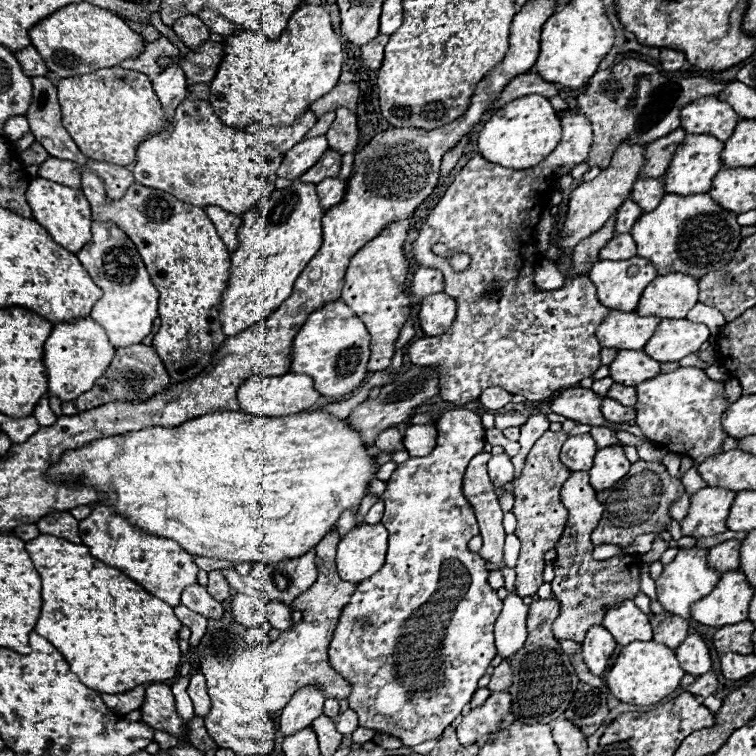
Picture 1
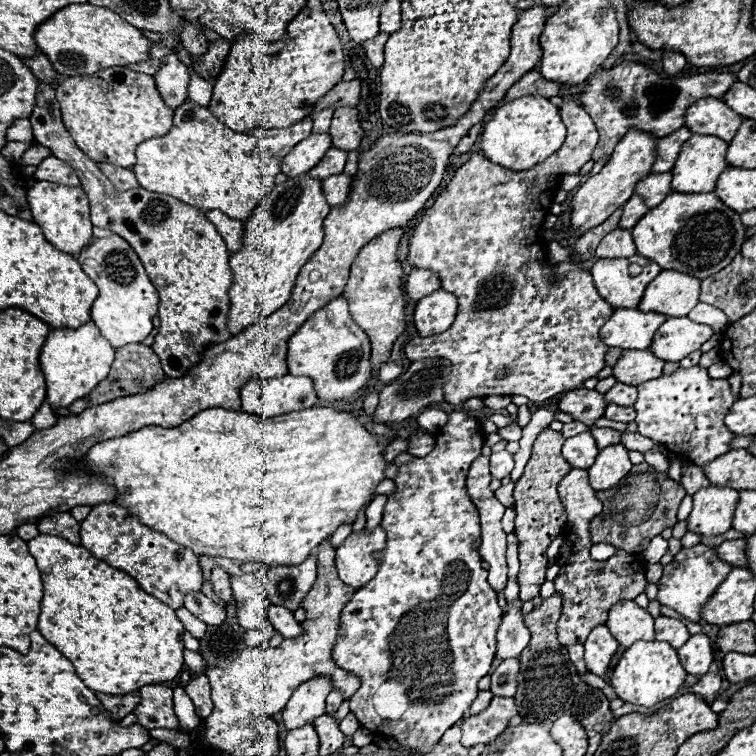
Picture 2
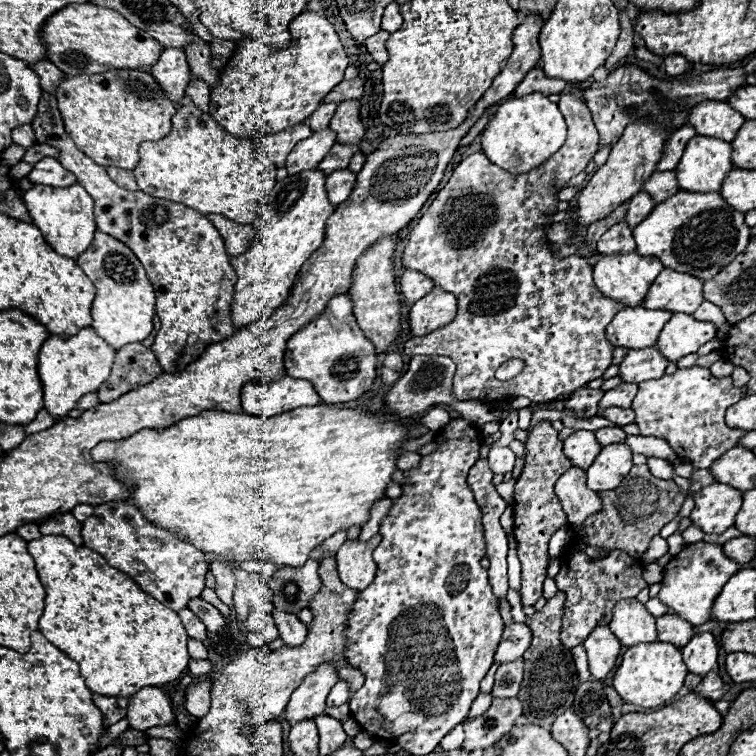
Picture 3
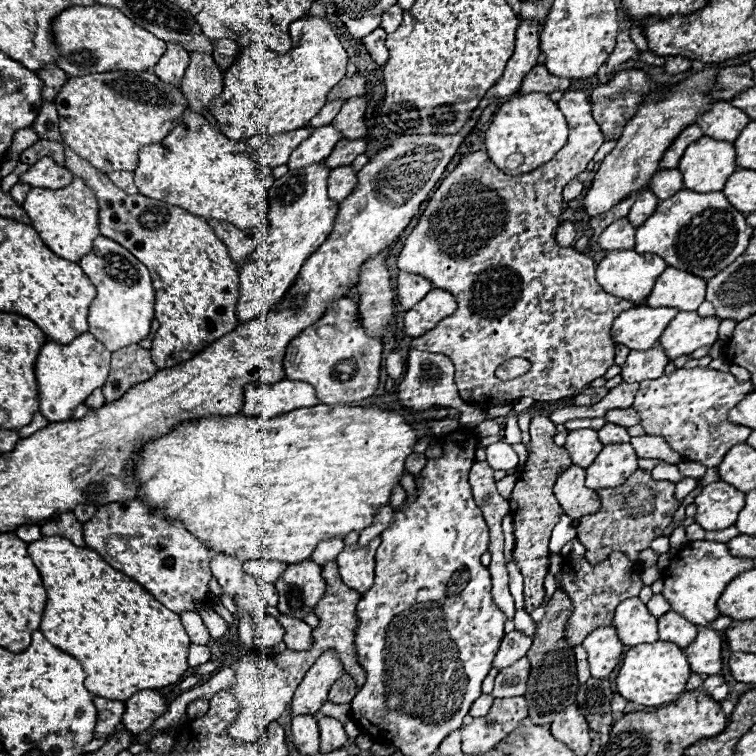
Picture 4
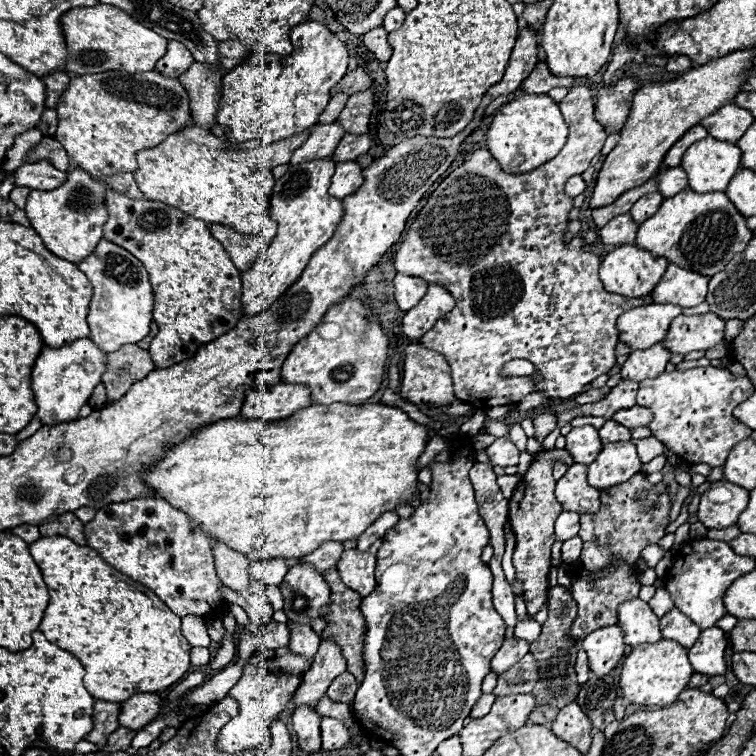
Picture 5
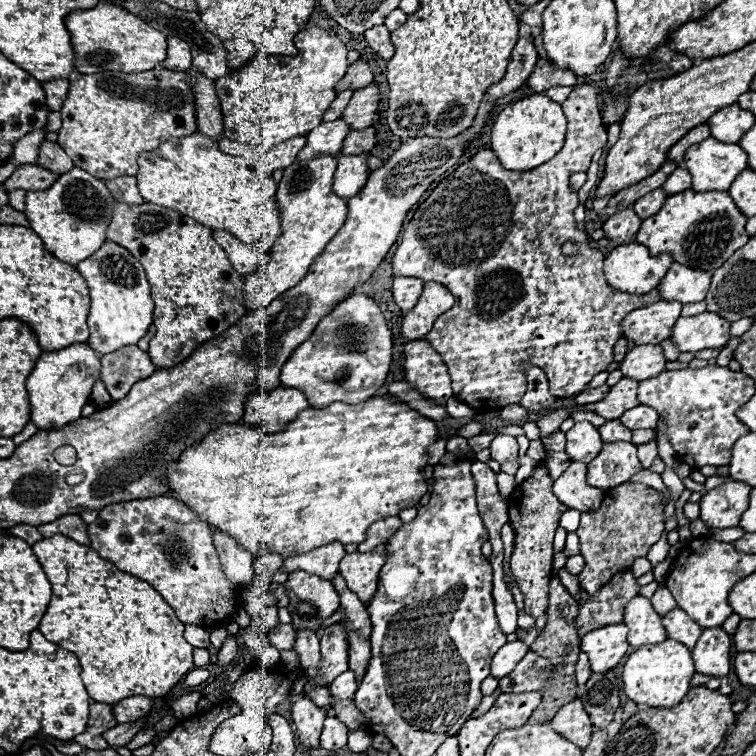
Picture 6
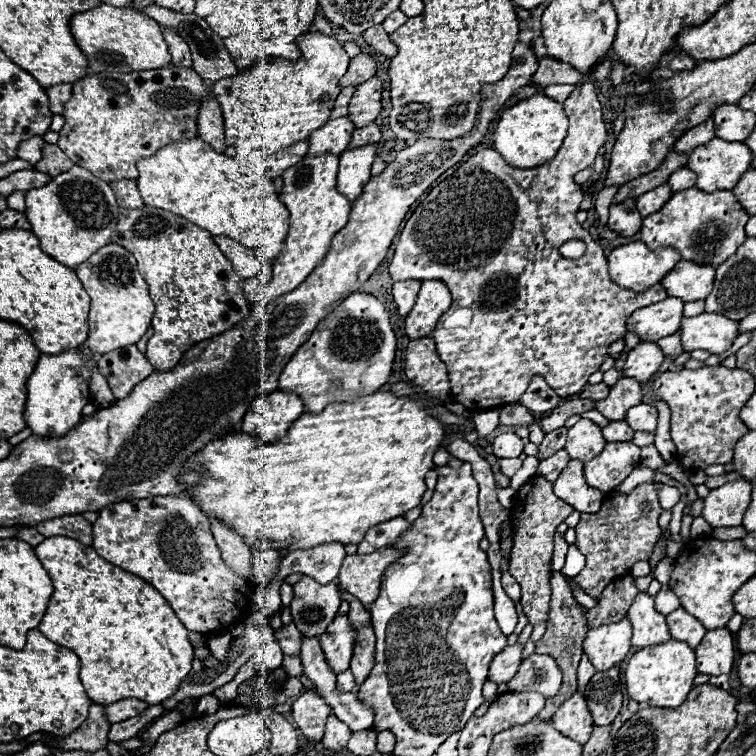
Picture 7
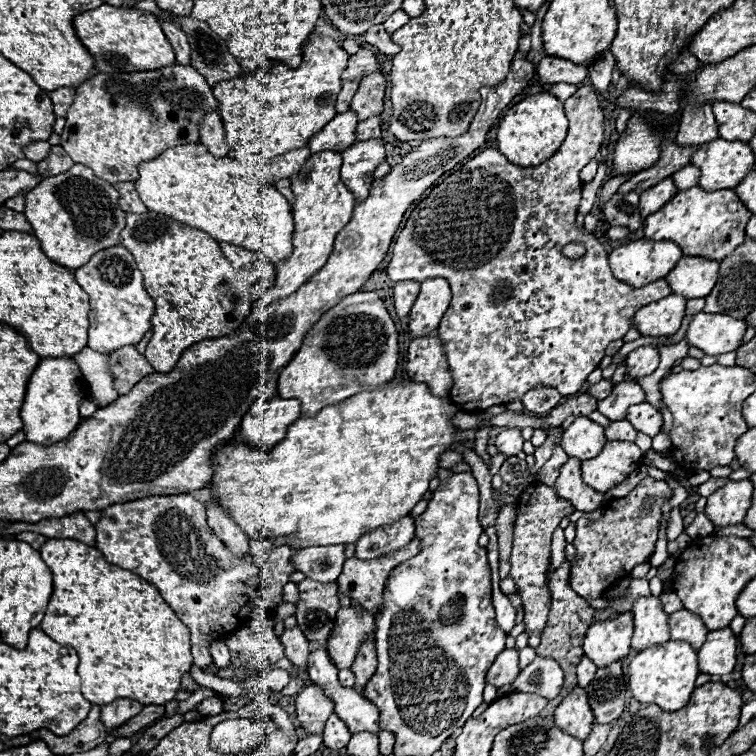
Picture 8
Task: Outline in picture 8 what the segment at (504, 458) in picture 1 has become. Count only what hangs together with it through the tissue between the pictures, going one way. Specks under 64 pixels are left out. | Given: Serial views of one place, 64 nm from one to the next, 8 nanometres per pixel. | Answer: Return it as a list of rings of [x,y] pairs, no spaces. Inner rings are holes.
[[[506,428],[496,436],[496,448],[506,456],[516,456],[522,450],[524,438],[520,434],[520,428]]]

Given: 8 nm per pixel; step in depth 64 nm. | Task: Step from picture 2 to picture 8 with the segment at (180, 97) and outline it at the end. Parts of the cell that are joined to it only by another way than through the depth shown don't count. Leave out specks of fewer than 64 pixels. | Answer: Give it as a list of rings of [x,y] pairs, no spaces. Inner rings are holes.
[[[162,22],[162,30],[176,52],[176,62],[188,66],[190,64],[190,44],[188,44],[188,38],[182,32],[180,24],[178,22]]]

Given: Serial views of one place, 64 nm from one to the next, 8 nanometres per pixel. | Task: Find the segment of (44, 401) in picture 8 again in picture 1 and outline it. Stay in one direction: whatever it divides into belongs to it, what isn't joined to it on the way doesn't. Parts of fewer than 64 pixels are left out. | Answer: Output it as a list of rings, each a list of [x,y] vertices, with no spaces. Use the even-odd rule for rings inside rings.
[[[82,318],[78,322],[54,324],[46,344],[44,344],[44,366],[48,374],[48,392],[60,402],[70,402],[78,398],[82,392],[94,388],[96,380],[104,376],[110,360],[114,358],[114,346],[108,342],[108,336],[96,320]]]

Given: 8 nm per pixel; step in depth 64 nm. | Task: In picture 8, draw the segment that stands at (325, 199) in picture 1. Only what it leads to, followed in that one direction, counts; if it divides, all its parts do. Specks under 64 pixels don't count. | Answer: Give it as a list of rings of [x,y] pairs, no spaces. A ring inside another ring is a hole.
[[[370,138],[364,142],[354,142],[350,148],[342,151],[342,182],[358,202],[362,202],[370,184],[374,182],[374,170],[380,162],[386,160],[386,148],[382,138]]]

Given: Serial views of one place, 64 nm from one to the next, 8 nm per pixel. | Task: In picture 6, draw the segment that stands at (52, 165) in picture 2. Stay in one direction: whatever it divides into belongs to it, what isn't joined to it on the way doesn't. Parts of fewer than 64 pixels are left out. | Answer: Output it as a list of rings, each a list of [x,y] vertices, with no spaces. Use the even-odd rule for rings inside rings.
[[[24,164],[20,166],[6,182],[2,182],[2,188],[6,192],[12,190],[44,190],[50,188],[58,180],[58,174],[52,174],[38,164]]]

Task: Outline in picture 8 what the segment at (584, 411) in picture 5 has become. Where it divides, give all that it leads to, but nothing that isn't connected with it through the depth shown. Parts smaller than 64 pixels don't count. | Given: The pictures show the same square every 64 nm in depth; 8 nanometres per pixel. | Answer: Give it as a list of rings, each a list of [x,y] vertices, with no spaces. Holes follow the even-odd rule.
[[[620,382],[614,386],[614,392],[598,402],[598,412],[610,420],[624,420],[630,406],[646,400],[646,392],[636,382]]]

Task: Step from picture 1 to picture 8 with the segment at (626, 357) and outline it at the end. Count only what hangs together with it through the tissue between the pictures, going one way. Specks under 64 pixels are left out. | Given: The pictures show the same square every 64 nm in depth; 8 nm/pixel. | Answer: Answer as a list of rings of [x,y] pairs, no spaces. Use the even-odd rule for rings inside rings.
[[[640,346],[634,352],[630,352],[626,358],[628,374],[638,376],[638,378],[652,374],[658,368],[658,364],[660,364],[660,356],[658,356],[656,346]]]

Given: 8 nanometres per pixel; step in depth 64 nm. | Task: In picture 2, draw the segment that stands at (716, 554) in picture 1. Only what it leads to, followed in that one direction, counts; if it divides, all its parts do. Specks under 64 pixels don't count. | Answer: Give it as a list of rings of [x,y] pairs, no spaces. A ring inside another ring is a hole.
[[[746,538],[742,540],[728,540],[722,542],[718,548],[718,558],[732,564],[732,566],[746,566]]]

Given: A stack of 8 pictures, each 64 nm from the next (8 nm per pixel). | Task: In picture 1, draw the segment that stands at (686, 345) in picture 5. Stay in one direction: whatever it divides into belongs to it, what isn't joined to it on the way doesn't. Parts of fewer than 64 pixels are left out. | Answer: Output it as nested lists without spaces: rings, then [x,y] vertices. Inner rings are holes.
[[[664,318],[654,336],[648,340],[644,352],[658,362],[678,362],[684,356],[698,352],[700,344],[710,338],[710,330],[704,324],[690,322],[686,318]]]

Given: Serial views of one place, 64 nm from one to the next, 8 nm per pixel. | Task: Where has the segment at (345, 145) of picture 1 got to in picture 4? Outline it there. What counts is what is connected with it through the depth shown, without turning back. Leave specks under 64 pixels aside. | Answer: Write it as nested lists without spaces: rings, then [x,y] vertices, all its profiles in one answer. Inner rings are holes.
[[[356,96],[344,102],[340,114],[334,118],[334,126],[342,132],[346,138],[364,138],[366,136],[366,124],[364,114],[368,108],[368,96]]]

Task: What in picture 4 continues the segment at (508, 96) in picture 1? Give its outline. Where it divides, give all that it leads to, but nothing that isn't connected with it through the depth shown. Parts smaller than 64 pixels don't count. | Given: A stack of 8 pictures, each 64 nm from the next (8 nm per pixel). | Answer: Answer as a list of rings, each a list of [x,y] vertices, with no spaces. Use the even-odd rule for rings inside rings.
[[[538,64],[536,68],[532,68],[532,72],[526,74],[520,94],[530,94],[530,92],[550,94],[554,90],[568,90],[568,86],[570,86],[568,78],[556,78],[542,64]]]

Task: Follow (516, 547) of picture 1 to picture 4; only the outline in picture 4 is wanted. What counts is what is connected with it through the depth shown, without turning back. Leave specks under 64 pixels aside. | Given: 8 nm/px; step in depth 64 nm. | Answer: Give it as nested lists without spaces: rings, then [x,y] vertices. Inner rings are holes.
[[[513,556],[510,559],[510,563],[507,565],[509,574],[509,589],[514,596],[514,602],[516,602],[516,610],[522,610],[524,608],[524,600],[522,600],[522,576],[514,564]]]

